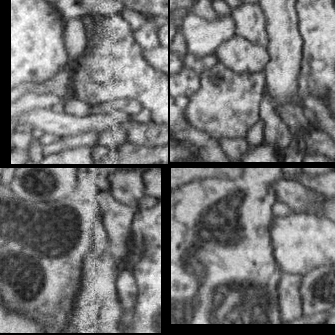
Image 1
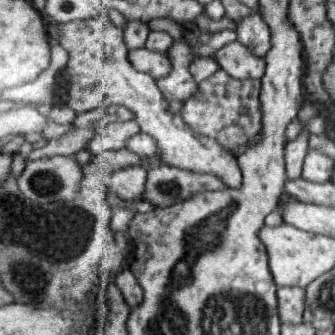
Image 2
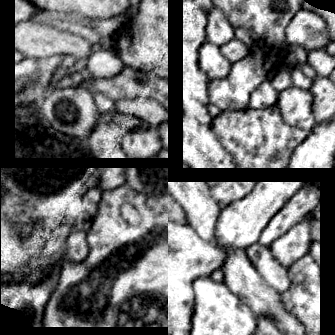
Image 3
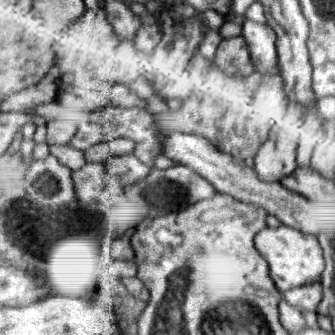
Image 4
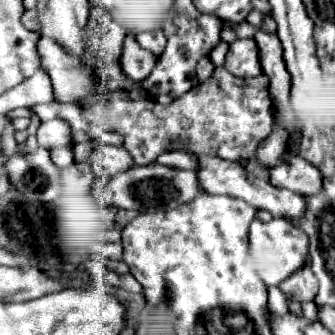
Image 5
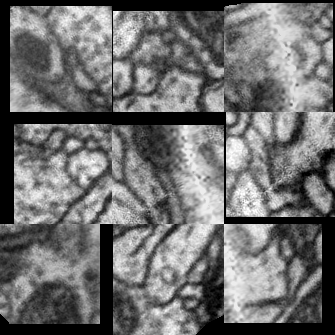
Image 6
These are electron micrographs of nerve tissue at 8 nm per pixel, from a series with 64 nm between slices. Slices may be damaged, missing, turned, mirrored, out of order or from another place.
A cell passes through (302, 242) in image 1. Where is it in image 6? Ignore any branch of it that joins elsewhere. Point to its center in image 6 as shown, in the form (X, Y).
(255, 279)

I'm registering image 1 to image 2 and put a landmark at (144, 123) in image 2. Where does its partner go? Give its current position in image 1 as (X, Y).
(154, 119)

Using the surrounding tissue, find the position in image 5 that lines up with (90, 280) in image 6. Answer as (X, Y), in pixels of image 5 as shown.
(217, 292)

